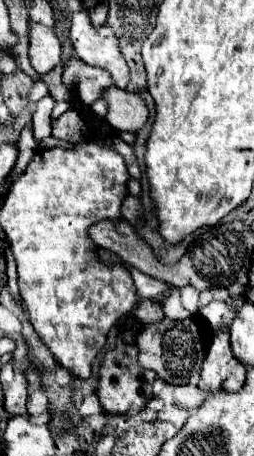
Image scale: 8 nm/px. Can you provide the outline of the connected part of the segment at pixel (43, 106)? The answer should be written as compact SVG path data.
M47 94L36 104L36 110L32 115L34 139L41 147L44 139L51 136L50 115L54 108L55 101Z

